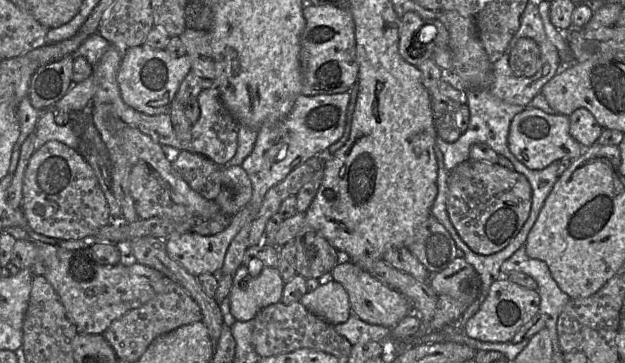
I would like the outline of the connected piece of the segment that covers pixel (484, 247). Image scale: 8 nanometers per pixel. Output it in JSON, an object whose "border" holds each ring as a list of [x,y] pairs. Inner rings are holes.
{"border":[[[467,160],[447,177],[446,210],[462,241],[483,256],[504,249],[519,233],[531,209],[532,189],[525,176],[500,165]]]}

